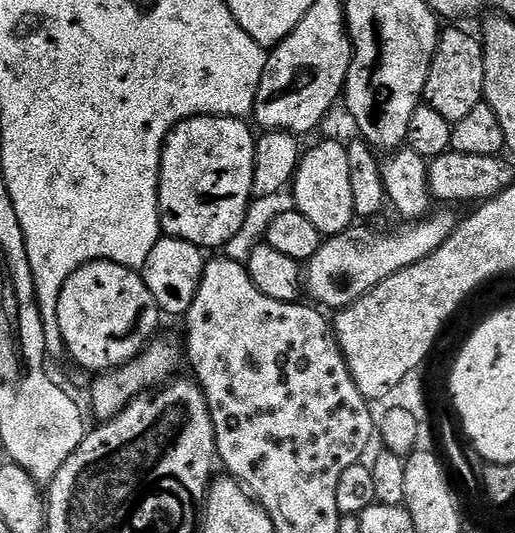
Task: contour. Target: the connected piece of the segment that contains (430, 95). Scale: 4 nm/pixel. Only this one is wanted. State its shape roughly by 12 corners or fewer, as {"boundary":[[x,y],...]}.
{"boundary":[[478,35],[442,37],[425,100],[446,120],[484,103]]}

